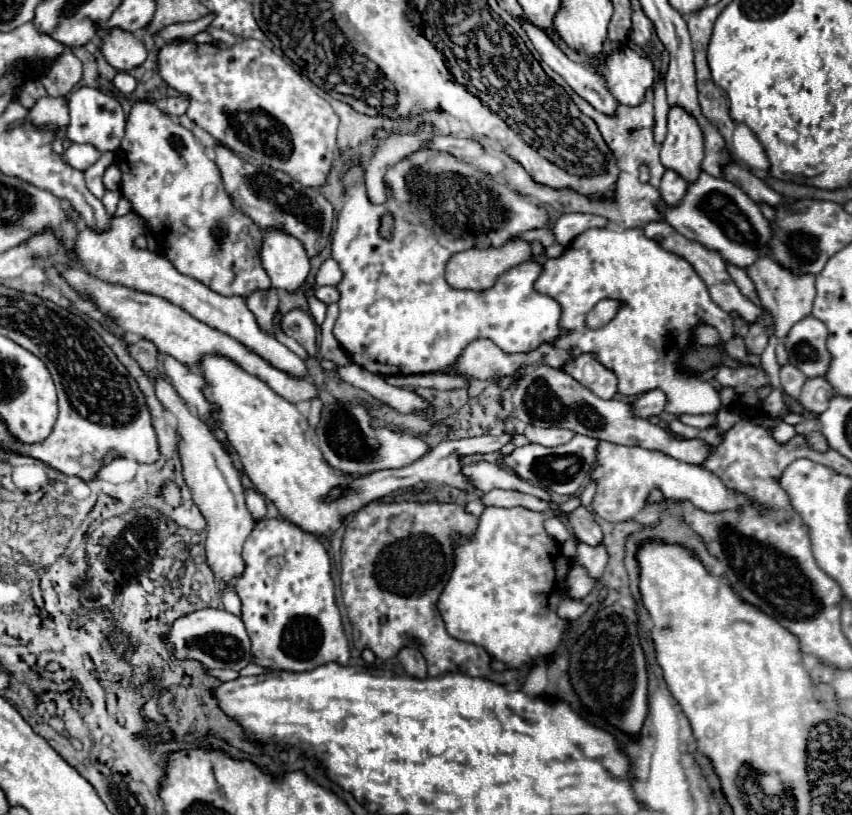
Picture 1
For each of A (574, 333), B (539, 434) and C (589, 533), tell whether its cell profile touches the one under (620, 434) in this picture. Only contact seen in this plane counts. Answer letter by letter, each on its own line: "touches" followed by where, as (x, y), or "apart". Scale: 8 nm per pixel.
A: touches (543, 362)
B: touches (550, 427)
C: apart

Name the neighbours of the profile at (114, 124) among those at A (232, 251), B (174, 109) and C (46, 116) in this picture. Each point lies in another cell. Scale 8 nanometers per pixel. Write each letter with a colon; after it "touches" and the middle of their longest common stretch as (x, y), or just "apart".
A: touches (124, 131)
B: apart
C: touches (68, 112)

